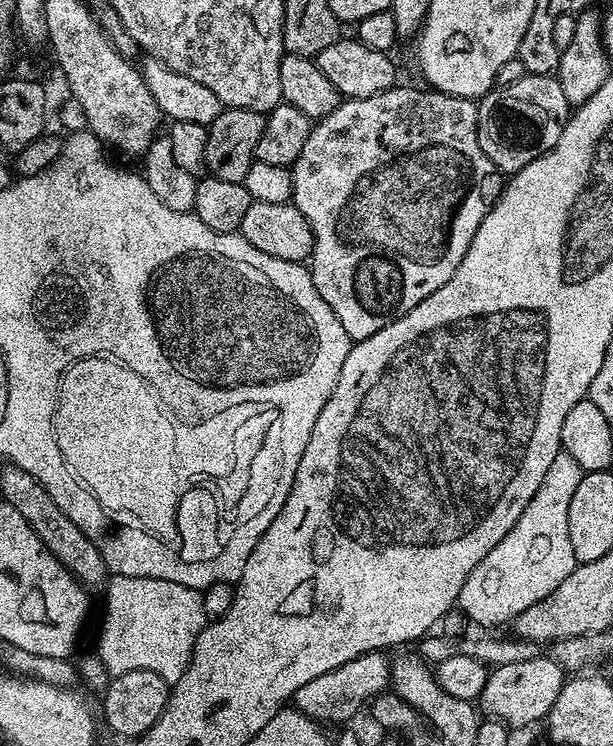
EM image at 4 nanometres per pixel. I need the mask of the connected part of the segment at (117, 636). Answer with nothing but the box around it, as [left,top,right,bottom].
[95,575,208,686]

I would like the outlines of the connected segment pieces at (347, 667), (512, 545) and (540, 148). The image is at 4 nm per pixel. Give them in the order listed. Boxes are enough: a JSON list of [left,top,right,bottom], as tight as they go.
[[291,651,390,725],[458,451,584,628],[477,74,570,174]]

